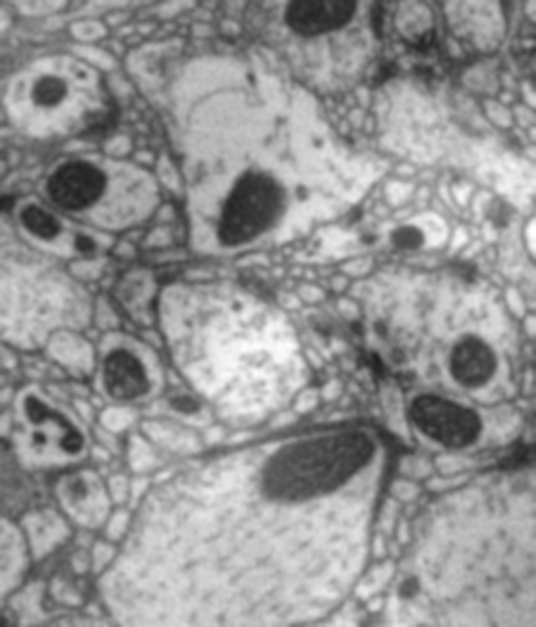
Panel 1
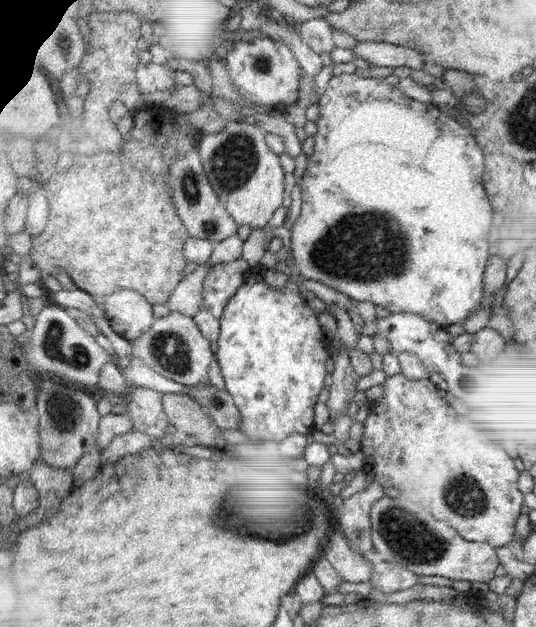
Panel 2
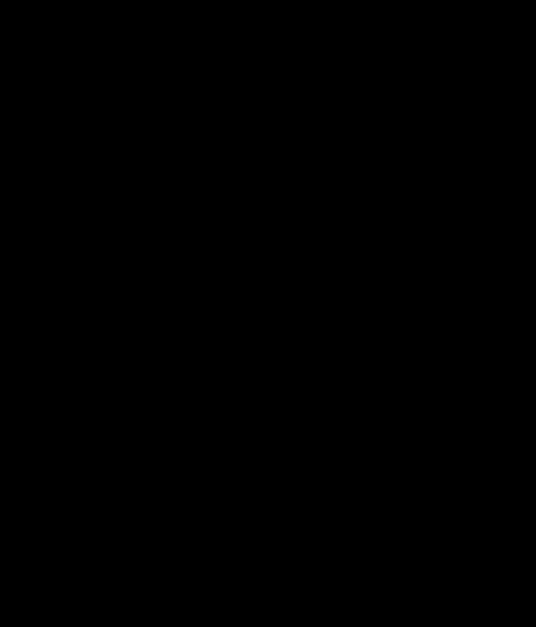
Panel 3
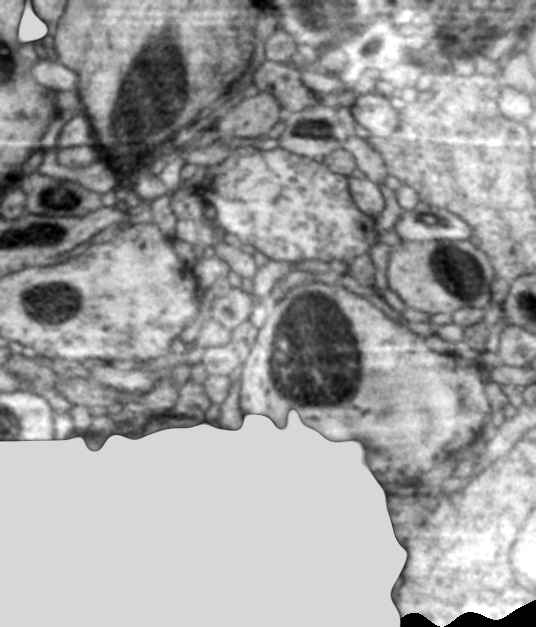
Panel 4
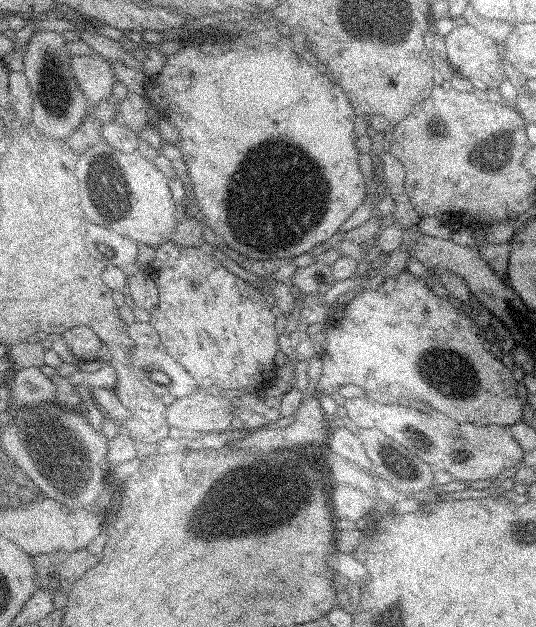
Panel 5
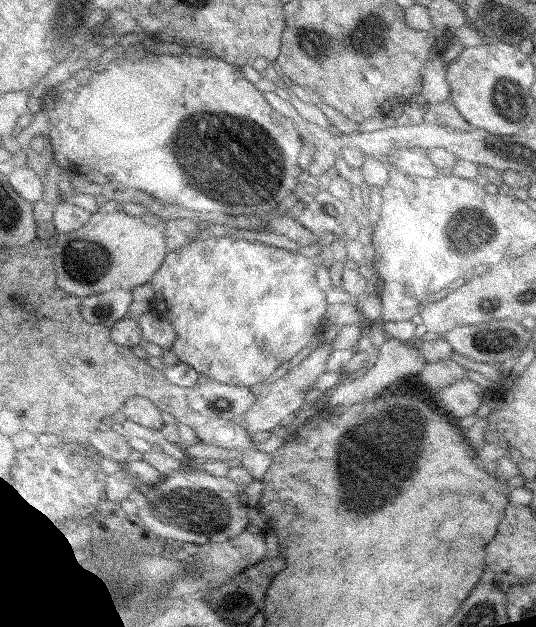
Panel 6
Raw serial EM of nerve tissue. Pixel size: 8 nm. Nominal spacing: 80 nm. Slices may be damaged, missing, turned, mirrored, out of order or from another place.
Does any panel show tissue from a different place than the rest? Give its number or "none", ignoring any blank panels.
none

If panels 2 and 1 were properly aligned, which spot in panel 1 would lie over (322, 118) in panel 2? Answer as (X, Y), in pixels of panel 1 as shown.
(146, 99)

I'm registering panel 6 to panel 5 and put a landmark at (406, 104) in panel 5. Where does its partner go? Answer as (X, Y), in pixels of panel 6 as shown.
(273, 34)

